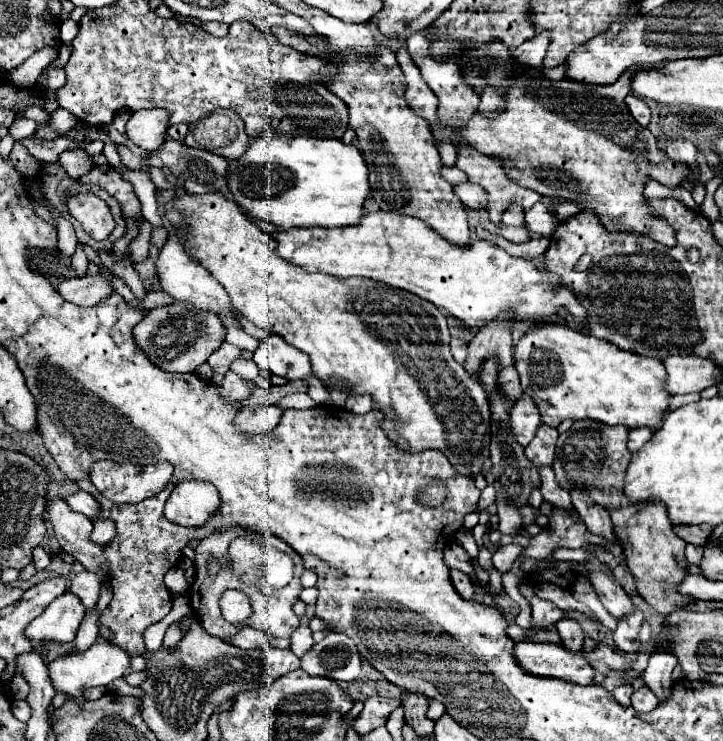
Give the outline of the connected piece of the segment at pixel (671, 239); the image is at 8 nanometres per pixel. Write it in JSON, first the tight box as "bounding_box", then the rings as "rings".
{"bounding_box":[445,40,687,248],"rings":[[[491,40],[491,44],[481,44],[481,48],[475,48],[473,52],[469,52],[469,56],[459,56],[459,58],[455,60],[455,64],[459,66],[459,74],[461,74],[463,80],[465,80],[465,72],[463,72],[463,70],[465,70],[467,66],[475,64],[475,66],[481,66],[481,68],[483,68],[481,74],[483,74],[483,80],[485,80],[487,86],[503,86],[503,88],[505,88],[505,94],[503,94],[505,110],[503,110],[503,112],[497,112],[493,118],[491,118],[491,116],[485,116],[483,112],[477,110],[477,112],[469,118],[469,122],[467,122],[465,126],[461,126],[461,130],[457,130],[457,132],[455,132],[455,130],[453,130],[453,132],[445,132],[445,134],[449,136],[447,140],[451,140],[451,142],[455,142],[455,140],[465,140],[467,146],[475,148],[477,152],[481,152],[481,154],[485,154],[485,156],[491,156],[491,158],[497,158],[497,160],[501,162],[501,166],[503,166],[505,174],[507,174],[509,178],[513,178],[513,182],[519,184],[519,186],[523,186],[523,188],[535,190],[535,192],[539,192],[539,194],[543,194],[543,196],[549,196],[549,198],[561,196],[561,198],[567,198],[567,200],[571,200],[571,202],[581,202],[587,210],[593,210],[593,212],[597,212],[597,214],[601,216],[601,222],[603,222],[603,226],[605,226],[607,230],[627,230],[627,228],[629,228],[631,232],[645,232],[645,234],[649,234],[653,240],[657,240],[657,242],[661,242],[661,244],[665,244],[665,246],[669,246],[669,248],[675,246],[675,232],[673,232],[673,228],[671,228],[667,222],[653,218],[653,214],[651,214],[651,212],[647,210],[647,206],[645,206],[645,200],[643,200],[641,192],[643,192],[643,184],[645,184],[647,178],[653,178],[653,180],[657,180],[657,182],[661,182],[661,184],[665,184],[665,186],[669,186],[669,188],[679,186],[681,180],[683,180],[683,174],[687,174],[687,170],[685,170],[685,164],[683,164],[683,162],[677,162],[677,160],[672,160],[665,156],[665,154],[657,148],[657,138],[655,138],[647,128],[643,128],[641,124],[637,124],[637,122],[633,120],[633,116],[631,116],[631,112],[629,112],[629,108],[627,108],[627,104],[625,104],[625,96],[631,92],[629,84],[631,84],[631,72],[633,72],[633,68],[629,68],[627,72],[623,72],[623,74],[619,76],[619,80],[613,82],[613,84],[579,84],[579,82],[573,82],[573,80],[551,80],[551,78],[545,76],[545,72],[543,72],[541,68],[521,68],[521,66],[515,62],[515,58],[513,58],[511,48],[509,48],[507,44],[501,44],[501,40]]]}

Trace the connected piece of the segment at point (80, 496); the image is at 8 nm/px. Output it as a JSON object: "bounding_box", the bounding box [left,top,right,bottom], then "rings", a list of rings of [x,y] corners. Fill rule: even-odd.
{"bounding_box":[67,490,101,520],"rings":[[[79,490],[79,492],[73,494],[73,496],[69,496],[69,498],[67,498],[67,504],[69,504],[69,508],[85,514],[85,516],[91,518],[91,520],[95,520],[95,518],[101,514],[101,512],[99,512],[99,510],[101,510],[101,508],[99,508],[99,502],[97,502],[89,492],[83,492],[83,490]]]}

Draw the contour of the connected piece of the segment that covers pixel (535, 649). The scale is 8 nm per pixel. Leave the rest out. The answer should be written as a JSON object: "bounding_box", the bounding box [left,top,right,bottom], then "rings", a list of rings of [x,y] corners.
{"bounding_box":[513,642,595,686],"rings":[[[519,642],[513,654],[529,674],[561,678],[583,686],[593,684],[595,670],[585,652],[569,652],[563,644],[553,642]]]}

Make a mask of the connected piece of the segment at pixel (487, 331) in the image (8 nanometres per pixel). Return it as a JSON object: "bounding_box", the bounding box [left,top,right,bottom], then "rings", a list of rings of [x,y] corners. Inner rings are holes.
{"bounding_box":[463,312,515,376],"rings":[[[505,312],[505,316],[501,316],[501,320],[491,320],[491,324],[487,324],[485,328],[481,328],[475,334],[475,338],[469,342],[469,356],[463,364],[467,374],[473,376],[487,356],[499,356],[501,366],[515,364],[511,333],[513,316],[515,316],[515,312]]]}

